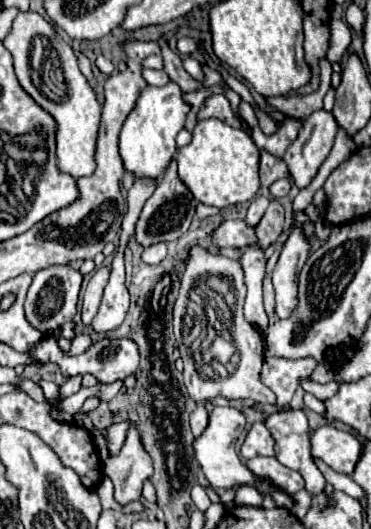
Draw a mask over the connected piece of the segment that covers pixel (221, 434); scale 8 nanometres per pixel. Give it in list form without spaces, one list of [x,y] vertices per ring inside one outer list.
[[[216,406],[216,408],[212,410],[208,428],[202,432],[200,438],[194,440],[196,460],[198,460],[198,464],[200,464],[200,468],[202,468],[202,472],[204,472],[204,476],[208,478],[208,482],[210,482],[212,488],[228,490],[228,488],[234,488],[234,486],[252,486],[252,488],[256,488],[262,496],[272,496],[278,508],[292,510],[292,506],[294,506],[292,494],[288,494],[288,492],[284,492],[282,488],[274,486],[268,478],[256,476],[256,474],[240,460],[240,456],[236,454],[234,444],[241,433],[244,432],[244,426],[246,426],[246,416],[244,416],[242,410],[238,410],[238,408],[234,408],[234,406]]]

